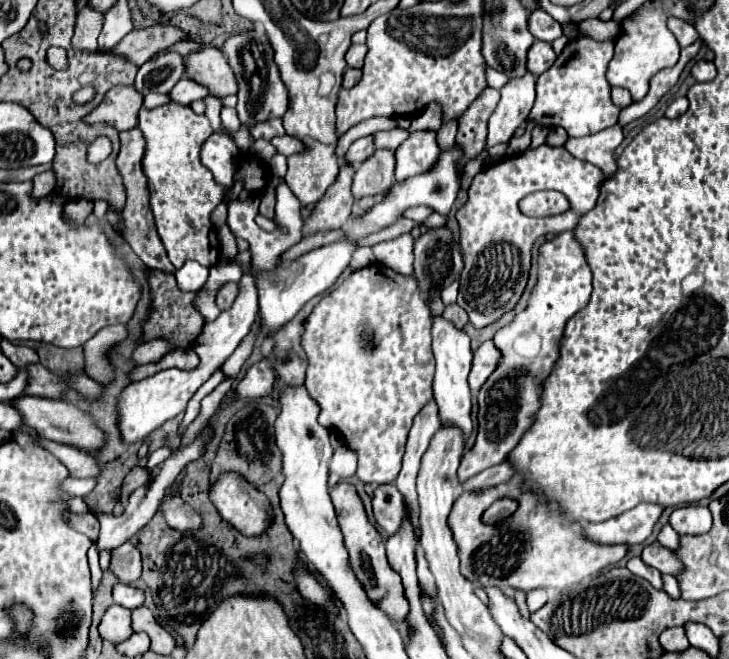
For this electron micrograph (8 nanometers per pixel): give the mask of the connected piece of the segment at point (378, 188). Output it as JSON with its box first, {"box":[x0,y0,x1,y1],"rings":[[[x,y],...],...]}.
{"box":[351,149,395,201],"rings":[[[379,149],[375,151],[357,171],[353,177],[353,187],[351,193],[355,201],[363,197],[377,197],[385,193],[391,183],[395,181],[395,157],[393,151],[389,149]]]}

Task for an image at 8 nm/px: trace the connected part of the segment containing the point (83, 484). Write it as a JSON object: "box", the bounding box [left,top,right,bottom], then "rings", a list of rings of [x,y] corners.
{"box":[61,478,95,497],"rings":[[[66,478],[61,484],[61,490],[69,495],[83,497],[87,495],[91,489],[95,487],[95,481],[93,479],[74,479],[73,485],[71,485],[70,479]]]}

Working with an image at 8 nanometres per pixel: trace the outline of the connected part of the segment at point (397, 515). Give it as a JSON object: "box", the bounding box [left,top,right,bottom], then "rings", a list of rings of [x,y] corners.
{"box":[373,483,403,535],"rings":[[[393,483],[375,485],[373,489],[373,515],[379,527],[385,529],[387,535],[399,529],[399,519],[403,519],[403,495]]]}

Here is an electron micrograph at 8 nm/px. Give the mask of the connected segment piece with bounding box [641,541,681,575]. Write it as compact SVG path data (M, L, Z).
M659 541L647 545L647 547L643 549L643 553L641 553L641 559L643 559L647 565L659 569L661 573L667 571L667 573L675 575L675 573L679 571L679 567L681 567L681 563L675 559L675 555L673 555L669 549L665 549Z

